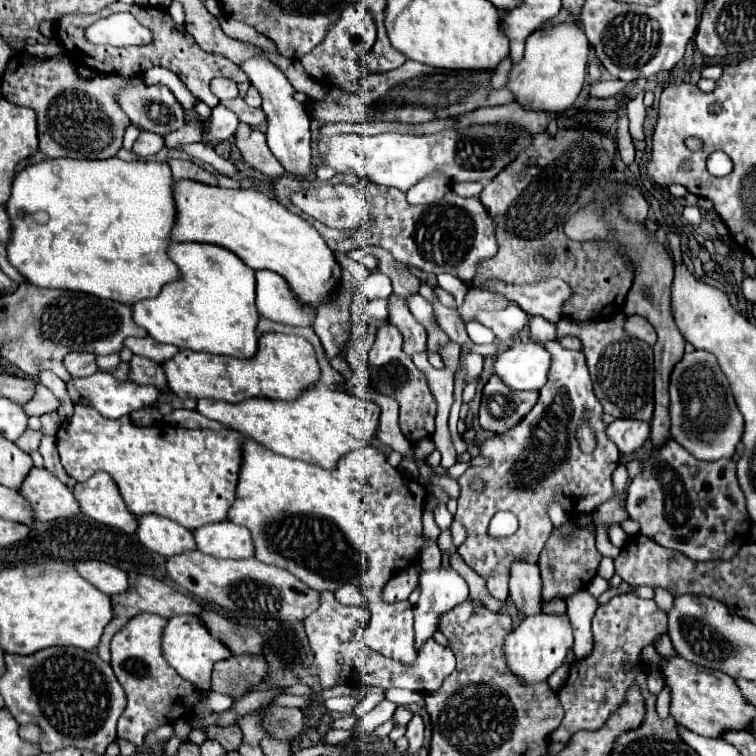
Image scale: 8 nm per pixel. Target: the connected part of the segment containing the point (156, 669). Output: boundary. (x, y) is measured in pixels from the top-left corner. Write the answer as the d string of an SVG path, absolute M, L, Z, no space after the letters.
M136 615L136 619L130 619L110 643L114 673L128 697L128 705L118 721L118 737L128 739L138 747L142 747L144 735L150 729L156 729L162 723L172 723L176 717L190 715L200 697L200 691L190 681L184 681L162 657L160 635L164 625L166 619L160 615Z

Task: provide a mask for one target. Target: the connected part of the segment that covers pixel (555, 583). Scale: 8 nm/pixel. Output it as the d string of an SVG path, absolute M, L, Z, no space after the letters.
M578 529L574 539L564 543L558 533L554 531L548 539L548 545L544 547L544 551L540 553L540 575L542 575L542 597L546 601L552 599L568 599L568 595L574 595L580 589L586 589L588 583L594 579L598 565L600 565L602 555L598 553L596 545L594 545L594 533L586 531L586 529Z

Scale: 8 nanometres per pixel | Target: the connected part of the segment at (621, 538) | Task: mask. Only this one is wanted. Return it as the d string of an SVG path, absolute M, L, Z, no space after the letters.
M612 525L612 529L610 529L610 543L614 545L614 547L618 547L618 549L622 549L624 547L624 543L626 543L626 539L628 539L628 535L620 529L620 525Z

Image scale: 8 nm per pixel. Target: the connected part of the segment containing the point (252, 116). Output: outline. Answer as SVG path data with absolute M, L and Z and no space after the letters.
M236 97L236 99L230 99L230 101L220 101L220 103L226 105L228 109L232 109L240 117L240 121L248 123L250 127L258 127L258 125L268 121L268 117L264 115L264 111L260 107L248 107L242 97Z

